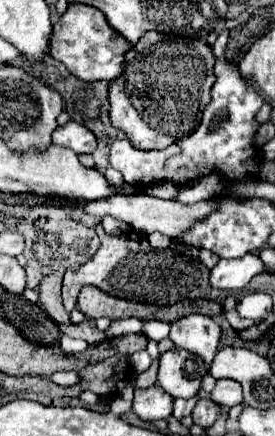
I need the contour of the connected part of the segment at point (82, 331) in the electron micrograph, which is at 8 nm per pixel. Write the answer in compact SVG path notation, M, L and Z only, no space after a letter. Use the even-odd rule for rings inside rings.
M85 319L83 323L77 323L77 325L71 323L71 325L67 325L65 333L67 333L69 337L85 339L89 345L97 345L97 343L101 343L101 341L105 339L105 333L95 327L95 321L93 321L93 319Z

